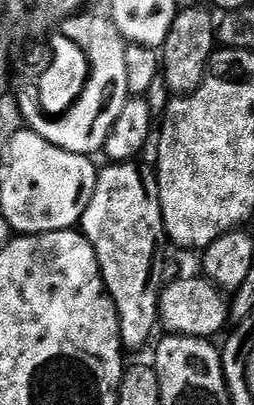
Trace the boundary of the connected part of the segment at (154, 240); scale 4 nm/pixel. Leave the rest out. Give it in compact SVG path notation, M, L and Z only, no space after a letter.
M111 162L106 166L108 168L102 169L93 198L83 215L81 231L97 254L107 289L118 307L119 325L126 351L143 352L147 347L150 349L156 339L155 331L159 328L159 318L161 322L161 301L165 296L163 263L167 260L169 239L163 225L159 177L154 167L142 168L139 162Z

